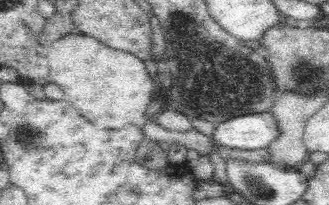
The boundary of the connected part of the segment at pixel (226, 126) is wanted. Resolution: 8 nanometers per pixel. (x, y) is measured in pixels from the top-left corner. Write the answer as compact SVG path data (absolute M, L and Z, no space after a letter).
M271 111L231 117L215 125L215 139L231 149L267 149L279 137L279 127Z

